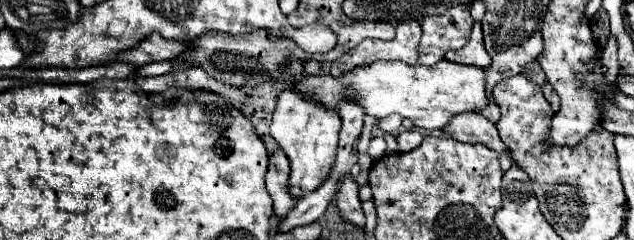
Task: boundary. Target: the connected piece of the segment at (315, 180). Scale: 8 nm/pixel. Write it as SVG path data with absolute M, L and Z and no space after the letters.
M285 88L277 100L277 108L271 120L271 136L279 142L281 150L291 160L289 192L297 198L313 192L327 178L337 150L337 134L341 130L341 118L329 108L321 108L315 100L301 96L297 88Z

